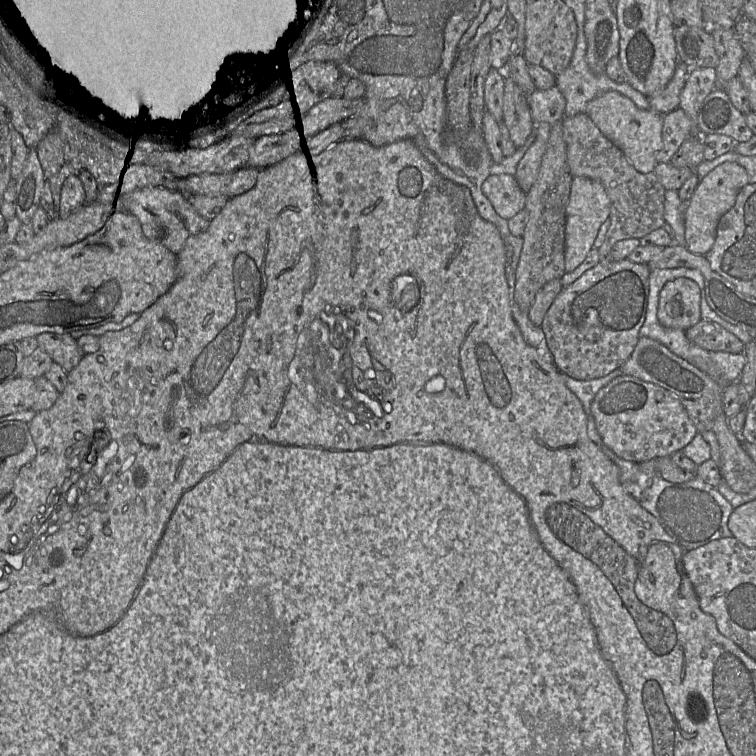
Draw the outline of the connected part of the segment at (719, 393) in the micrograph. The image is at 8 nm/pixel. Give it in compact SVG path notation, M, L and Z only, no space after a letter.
M640 337L631 356L619 370L624 375L650 382L675 395L683 404L699 433L711 431L717 417L724 413L722 401L724 387L656 340Z

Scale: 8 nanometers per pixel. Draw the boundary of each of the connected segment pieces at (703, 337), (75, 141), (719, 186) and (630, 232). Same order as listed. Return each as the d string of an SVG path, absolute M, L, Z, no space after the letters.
M700 320L685 334L690 342L708 351L743 353L745 344L734 334L713 321Z
M59 109L55 127L39 142L36 151L44 173L45 182L50 186L56 216L58 216L60 209L62 185L69 176L78 175L81 170L87 170L95 178L100 189L113 183L122 174L129 174L123 173L126 149L121 144L106 138L62 109Z
M724 162L700 181L685 211L685 247L696 255L705 255L713 246L720 218L735 204L738 192L748 184L748 175L741 165Z
M586 113L564 116L562 126L570 174L573 177L583 176L599 181L610 200L610 226L602 245L598 248L599 263L609 263L613 261L612 249L618 241L640 239L664 225L665 188L654 171L645 174L638 172Z

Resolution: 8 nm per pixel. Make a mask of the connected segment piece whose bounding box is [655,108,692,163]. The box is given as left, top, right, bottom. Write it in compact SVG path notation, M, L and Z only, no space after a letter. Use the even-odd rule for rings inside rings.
M681 108L663 116L662 148L656 154L657 163L667 163L680 145L691 135L692 122Z

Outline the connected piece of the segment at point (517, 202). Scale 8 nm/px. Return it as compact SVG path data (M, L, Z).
M510 174L489 176L482 184L482 191L503 219L512 218L525 207L526 193Z

